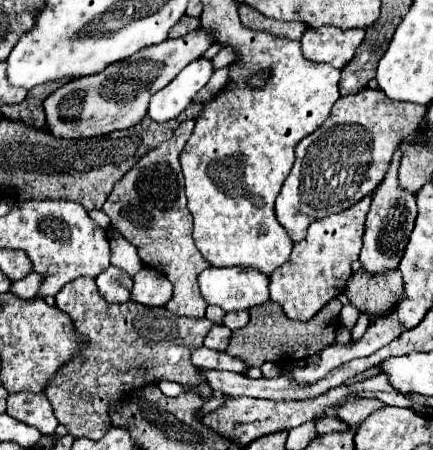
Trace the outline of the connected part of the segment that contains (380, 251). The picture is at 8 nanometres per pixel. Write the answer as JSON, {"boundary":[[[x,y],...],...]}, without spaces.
{"boundary":[[[401,149],[395,151],[389,171],[383,179],[383,183],[379,185],[379,189],[373,195],[373,203],[371,209],[367,213],[367,223],[365,223],[365,235],[363,235],[363,249],[361,249],[361,269],[369,271],[371,275],[381,275],[389,269],[399,267],[401,259],[403,259],[403,251],[405,245],[409,241],[409,235],[413,231],[413,223],[417,217],[417,205],[415,205],[415,195],[405,193],[399,189],[397,183],[397,169],[399,169],[399,161],[401,161]]]}

